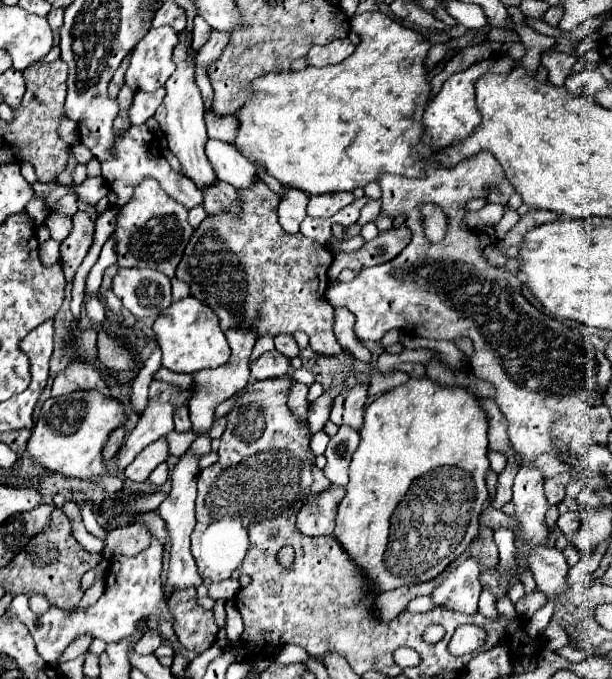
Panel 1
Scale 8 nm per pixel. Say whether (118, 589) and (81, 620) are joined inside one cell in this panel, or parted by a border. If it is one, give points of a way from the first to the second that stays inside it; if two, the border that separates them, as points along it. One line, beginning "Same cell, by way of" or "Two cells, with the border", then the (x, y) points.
Same cell, by way of (108, 614)

